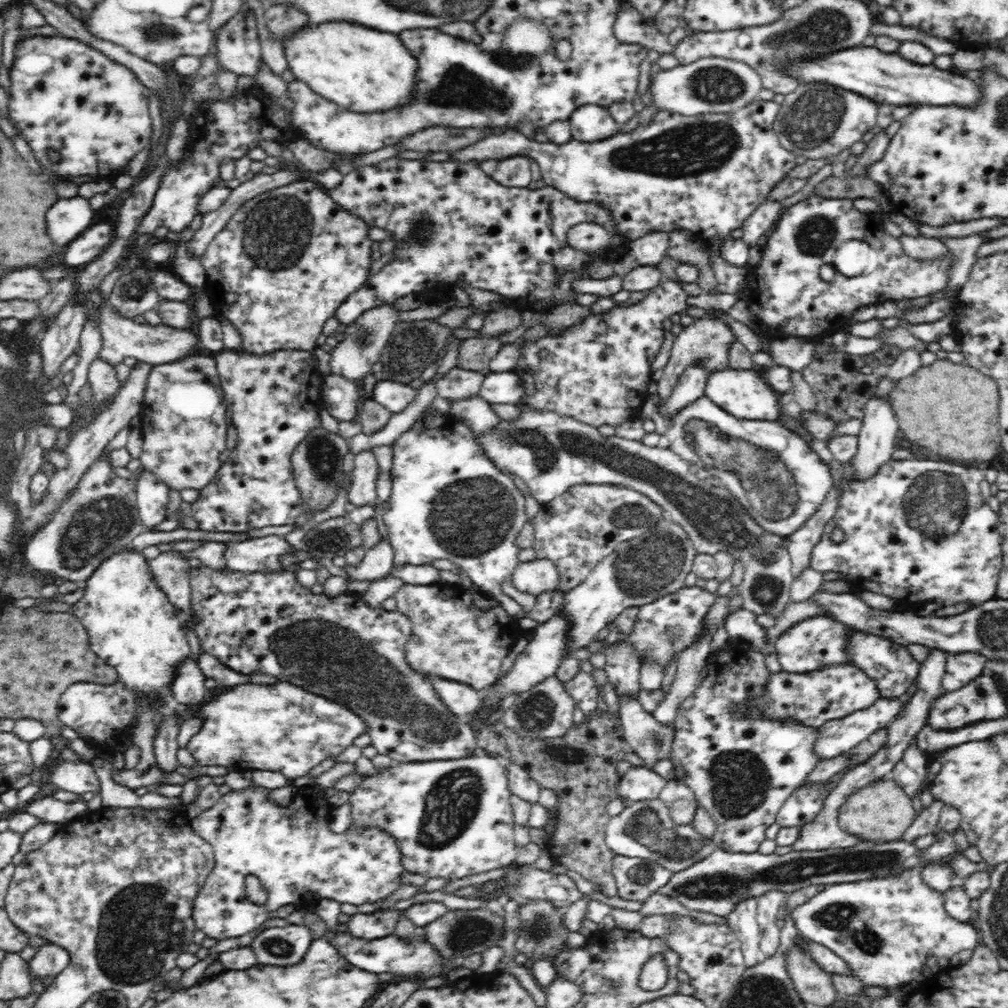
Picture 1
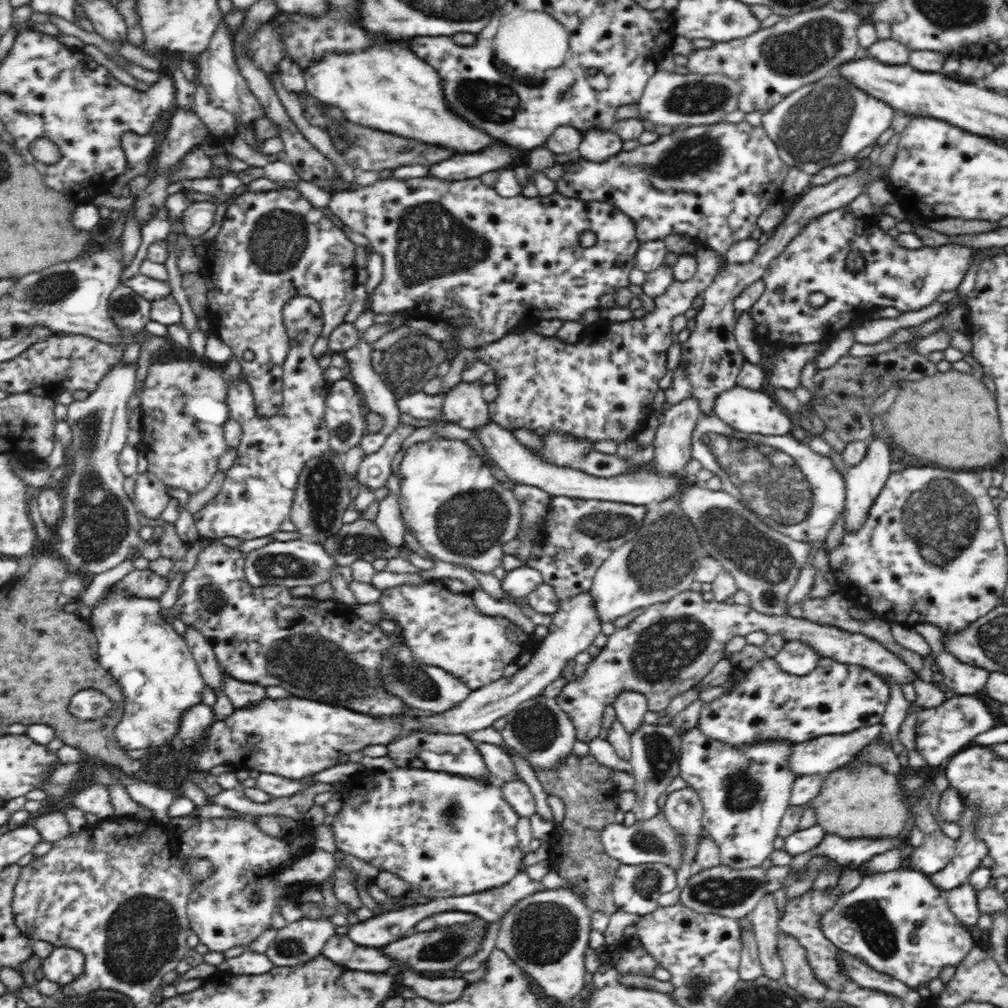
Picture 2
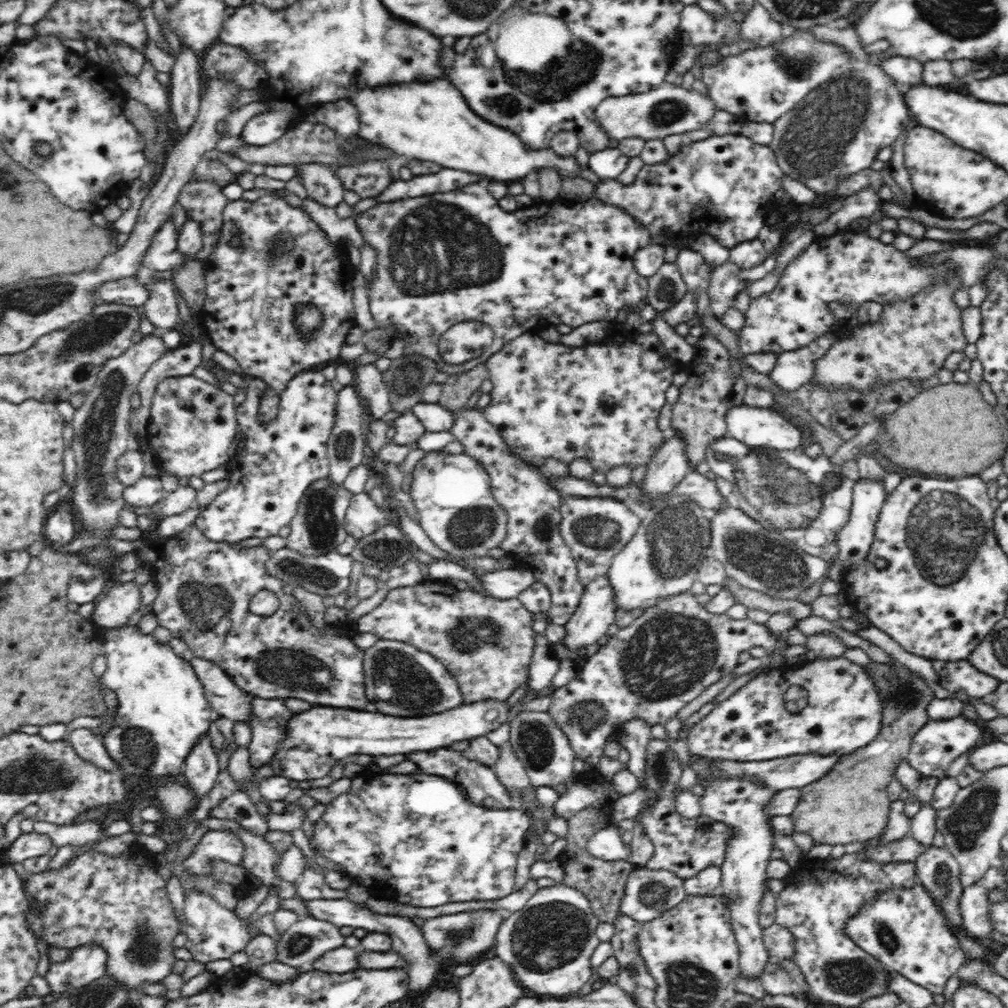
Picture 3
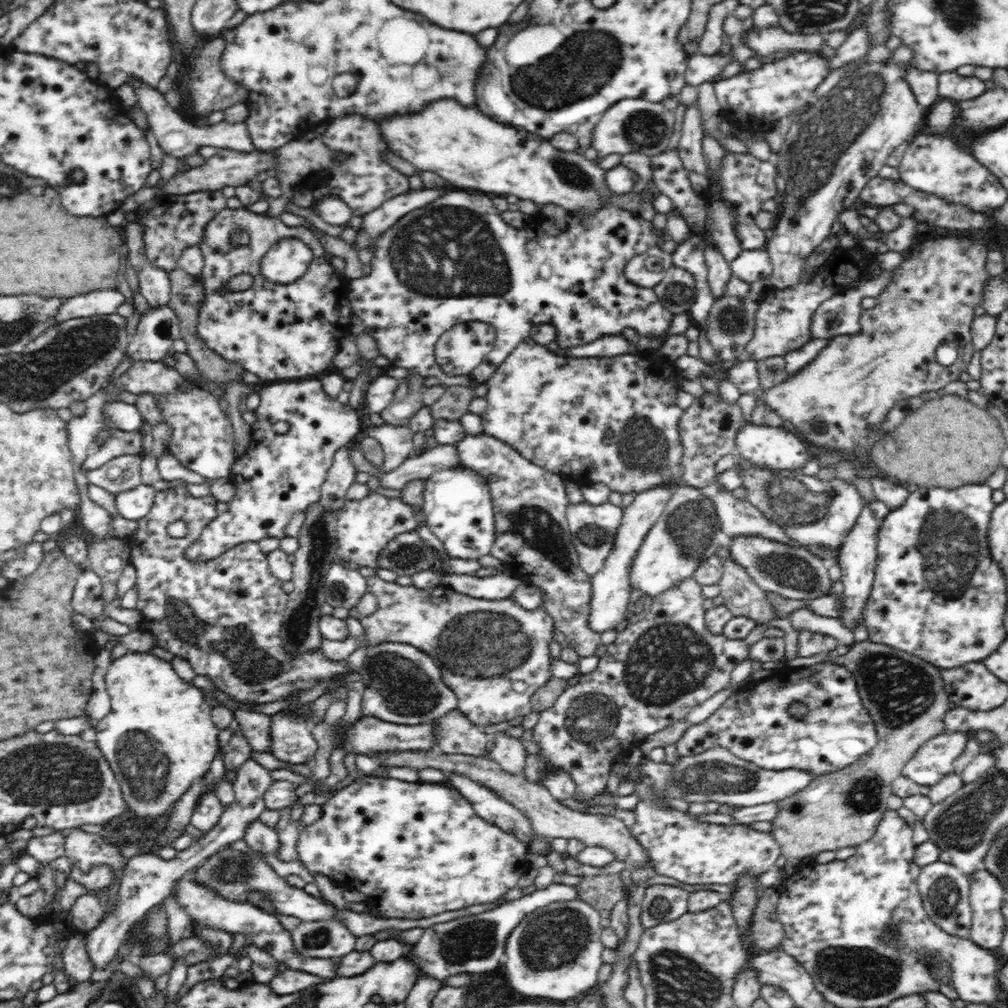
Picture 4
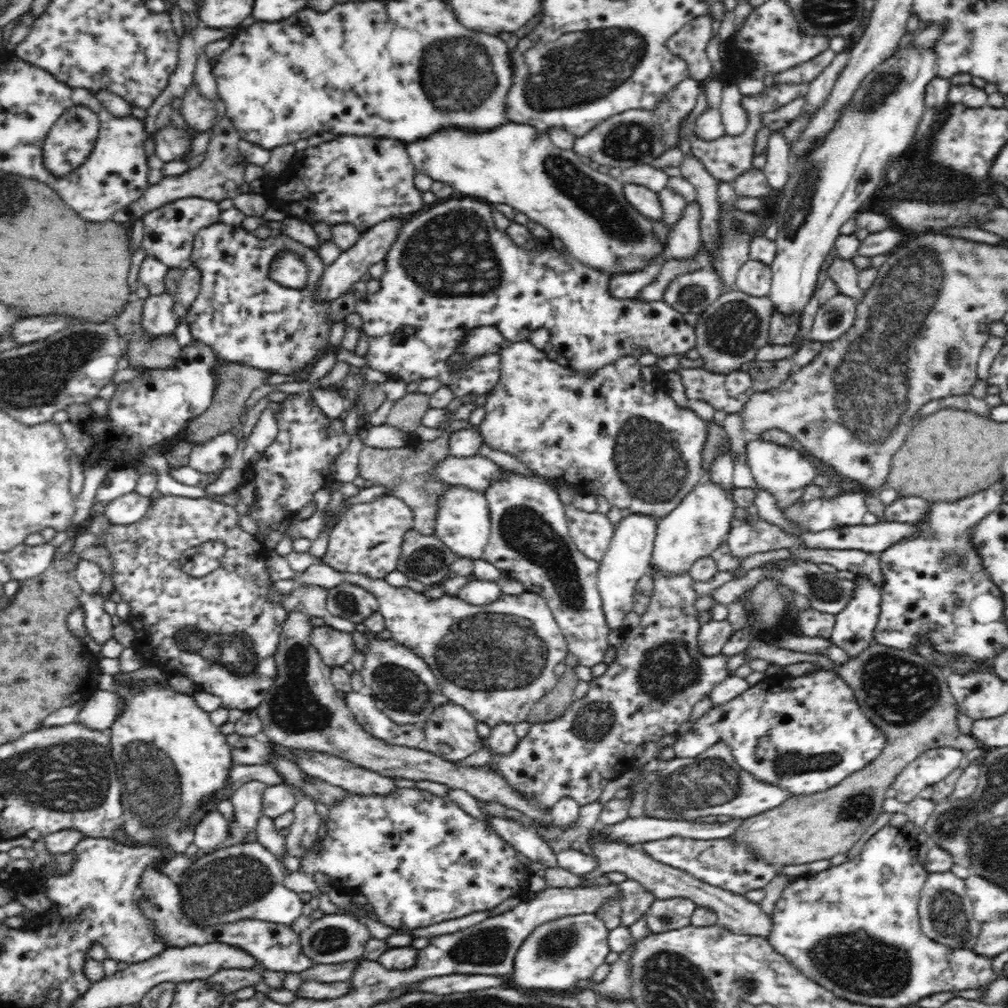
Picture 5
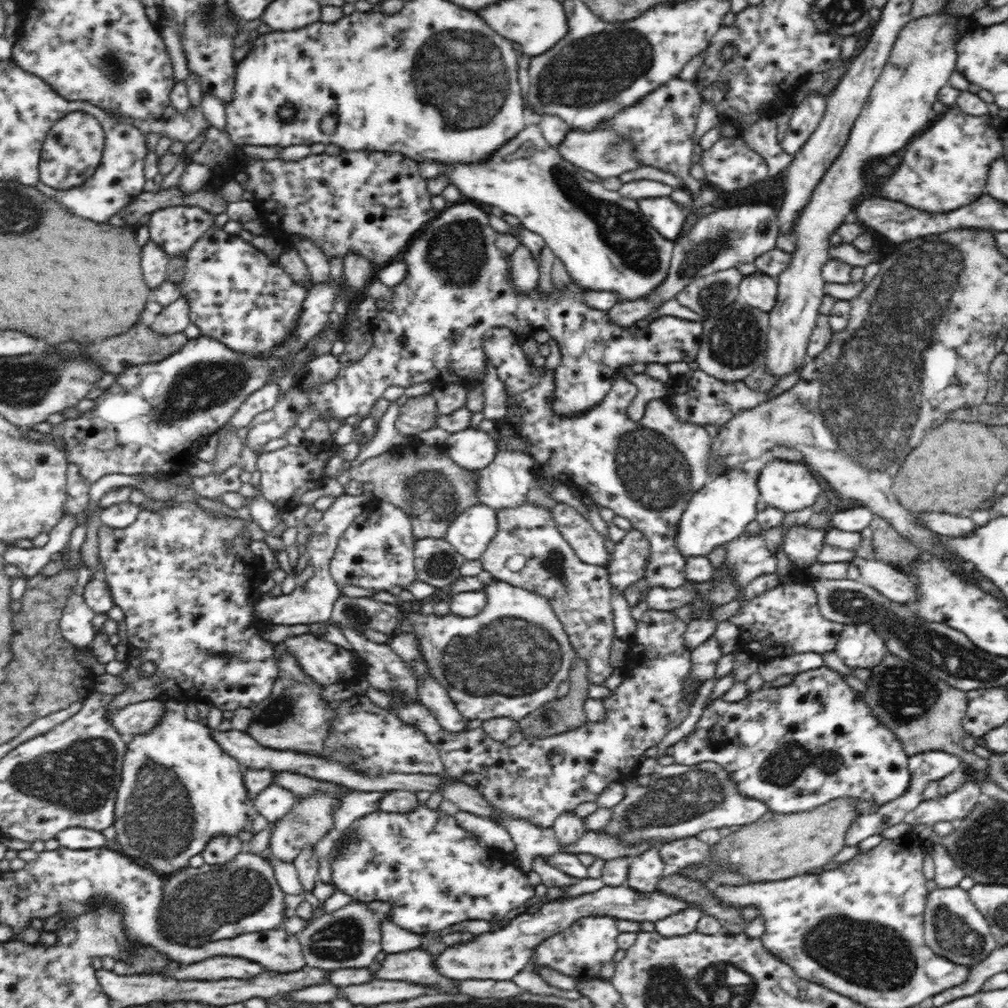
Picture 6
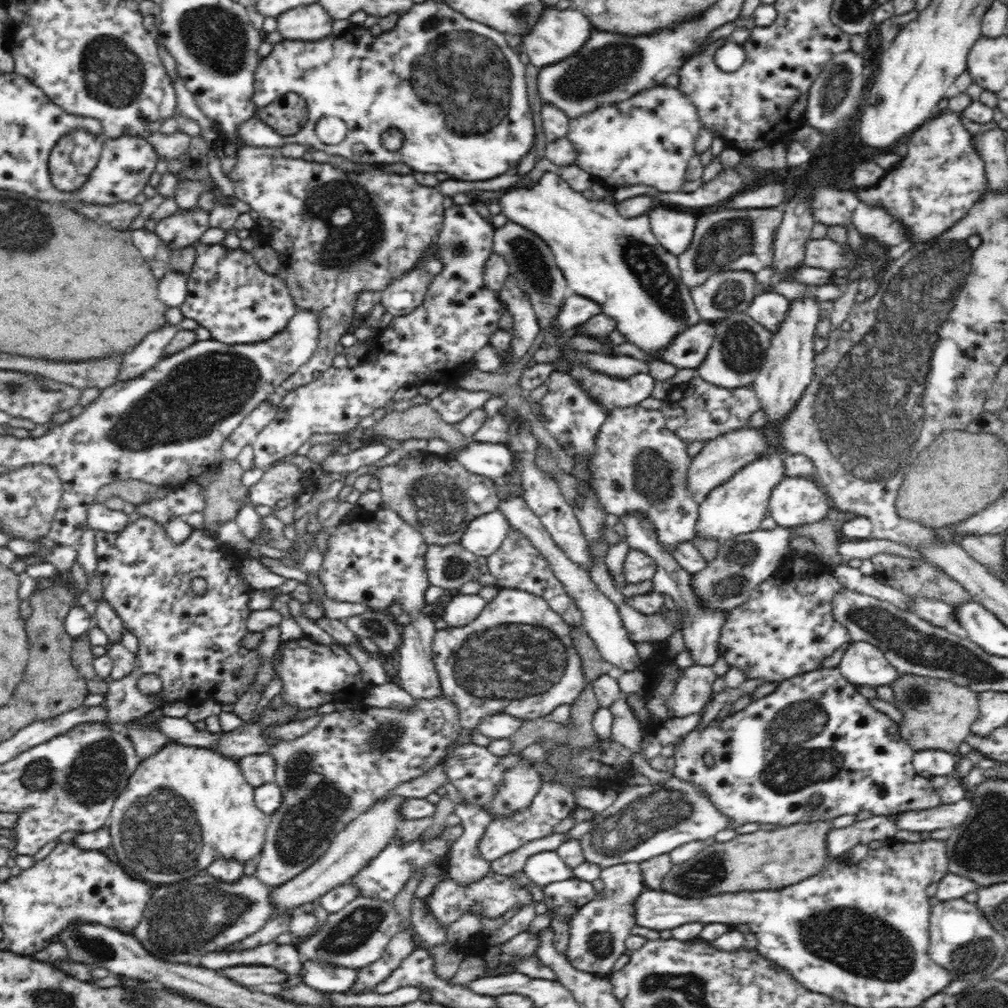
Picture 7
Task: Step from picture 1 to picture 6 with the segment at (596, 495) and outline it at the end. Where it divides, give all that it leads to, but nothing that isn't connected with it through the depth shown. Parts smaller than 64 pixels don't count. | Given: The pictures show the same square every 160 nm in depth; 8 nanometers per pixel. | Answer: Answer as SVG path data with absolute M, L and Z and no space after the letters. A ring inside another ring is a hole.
M557 502L551 508L558 531L566 539L566 543L574 549L576 557L586 564L604 566L610 553L606 549L606 539L593 527L589 519L580 515L572 506Z

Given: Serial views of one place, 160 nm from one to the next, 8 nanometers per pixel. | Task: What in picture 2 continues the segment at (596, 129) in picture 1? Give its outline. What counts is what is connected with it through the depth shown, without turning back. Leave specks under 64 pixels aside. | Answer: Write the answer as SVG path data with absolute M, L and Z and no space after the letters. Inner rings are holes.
M594 128L594 130L583 132L577 154L592 162L606 162L608 158L616 156L622 150L622 143L614 128L609 130Z

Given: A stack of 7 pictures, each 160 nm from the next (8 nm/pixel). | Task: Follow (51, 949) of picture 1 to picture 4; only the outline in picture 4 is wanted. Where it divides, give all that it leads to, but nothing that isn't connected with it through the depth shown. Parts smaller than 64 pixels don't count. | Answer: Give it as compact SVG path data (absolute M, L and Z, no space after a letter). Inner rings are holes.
M252 758L246 760L242 766L238 766L236 769L236 778L234 778L233 784L235 800L225 807L219 823L210 832L196 838L188 848L178 851L175 857L170 860L162 859L155 851L148 849L128 860L128 864L124 866L121 884L117 887L118 904L116 904L116 908L95 930L86 934L86 949L92 970L104 968L116 959L118 949L123 944L131 927L140 921L151 908L162 904L163 900L171 895L178 880L183 879L185 875L190 875L190 872L209 856L225 849L232 842L243 841L248 824L260 818L262 812L267 810L264 793L274 781L268 769L262 767Z

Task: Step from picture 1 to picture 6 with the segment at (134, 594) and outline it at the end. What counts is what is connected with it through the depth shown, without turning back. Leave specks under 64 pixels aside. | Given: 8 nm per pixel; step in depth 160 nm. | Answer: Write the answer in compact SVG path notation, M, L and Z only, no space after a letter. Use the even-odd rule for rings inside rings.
M165 699L164 703L160 724L146 734L126 738L113 824L123 854L162 877L172 876L188 867L190 858L201 854L206 844L220 834L236 837L240 832L258 834L272 824L257 811L249 798L243 779L244 768L213 739L208 725L188 719L184 714L184 701Z

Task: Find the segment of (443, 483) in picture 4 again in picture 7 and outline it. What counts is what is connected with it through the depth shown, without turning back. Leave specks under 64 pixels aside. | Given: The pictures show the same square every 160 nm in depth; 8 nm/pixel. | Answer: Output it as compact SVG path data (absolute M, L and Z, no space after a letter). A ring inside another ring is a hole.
M497 508L470 520L460 544L483 560L500 549L511 527L504 513Z

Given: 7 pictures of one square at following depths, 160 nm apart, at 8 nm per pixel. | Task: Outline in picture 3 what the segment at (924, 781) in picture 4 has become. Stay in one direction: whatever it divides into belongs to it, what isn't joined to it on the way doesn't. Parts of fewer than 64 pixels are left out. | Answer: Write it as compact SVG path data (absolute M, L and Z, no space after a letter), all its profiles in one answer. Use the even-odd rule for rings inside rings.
M954 716L948 720L928 720L926 724L914 734L912 744L910 744L910 752L907 756L907 761L914 770L917 770L919 776L924 778L946 777L948 766L964 753L968 753L974 749L974 745L980 736L982 736L983 728L981 721L972 723L970 719L962 716Z

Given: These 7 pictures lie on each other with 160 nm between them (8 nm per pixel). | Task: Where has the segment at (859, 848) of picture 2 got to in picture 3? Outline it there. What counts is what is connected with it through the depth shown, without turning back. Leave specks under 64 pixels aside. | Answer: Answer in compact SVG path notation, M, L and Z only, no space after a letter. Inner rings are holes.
M912 836L896 842L886 842L886 844L870 843L868 848L864 848L864 855L868 859L880 863L894 861L915 861L920 854L926 851L927 846L912 839Z

